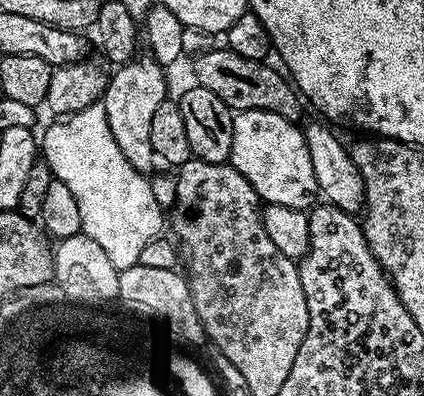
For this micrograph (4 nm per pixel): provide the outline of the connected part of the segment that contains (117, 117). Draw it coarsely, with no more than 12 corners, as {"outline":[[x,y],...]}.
{"outline":[[135,57],[102,98],[110,133],[136,171],[151,172],[165,68]]}

